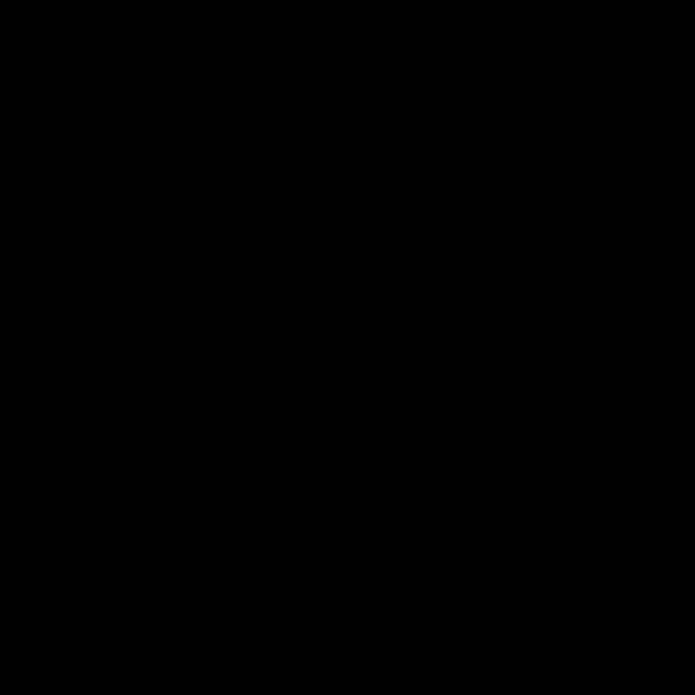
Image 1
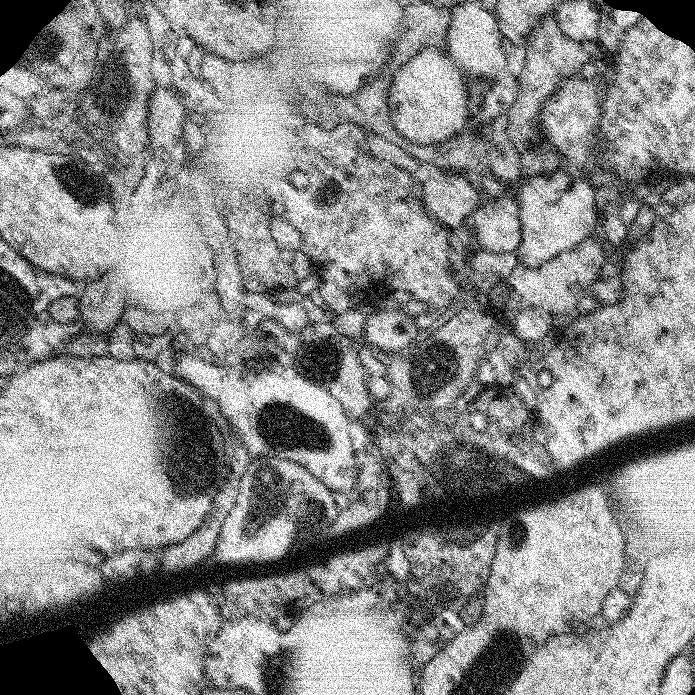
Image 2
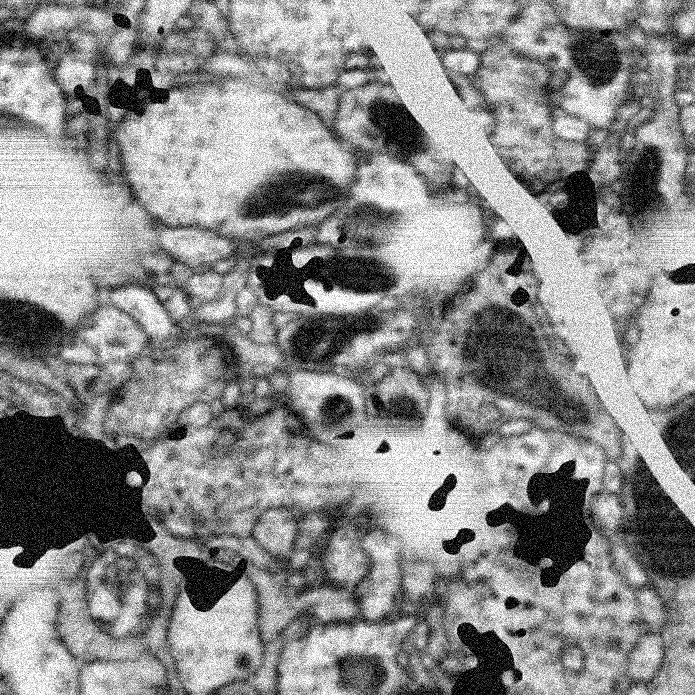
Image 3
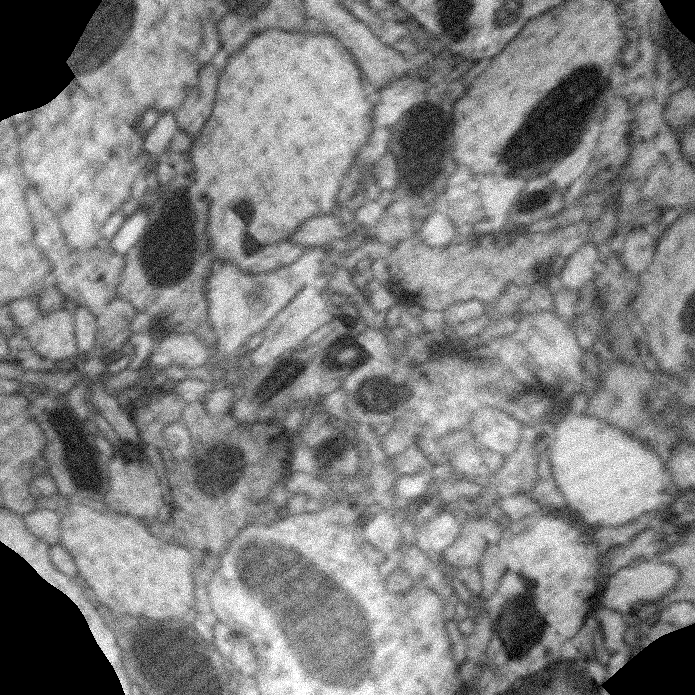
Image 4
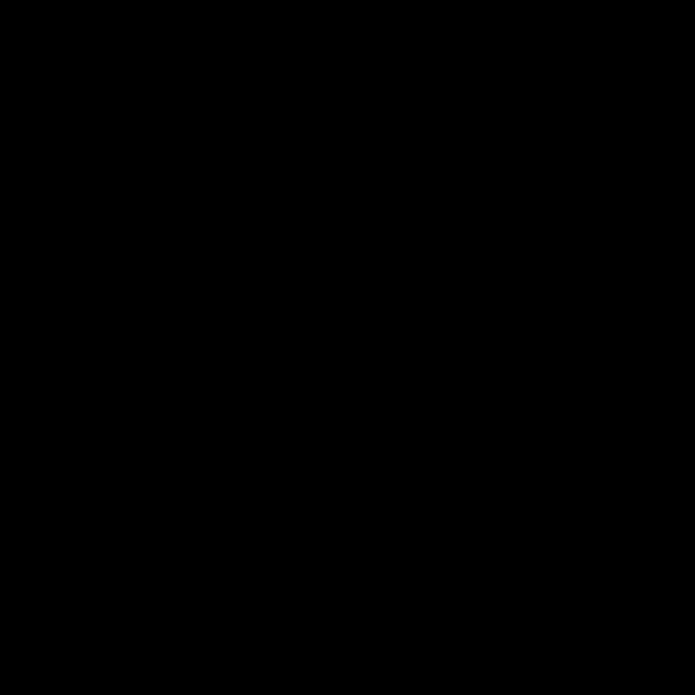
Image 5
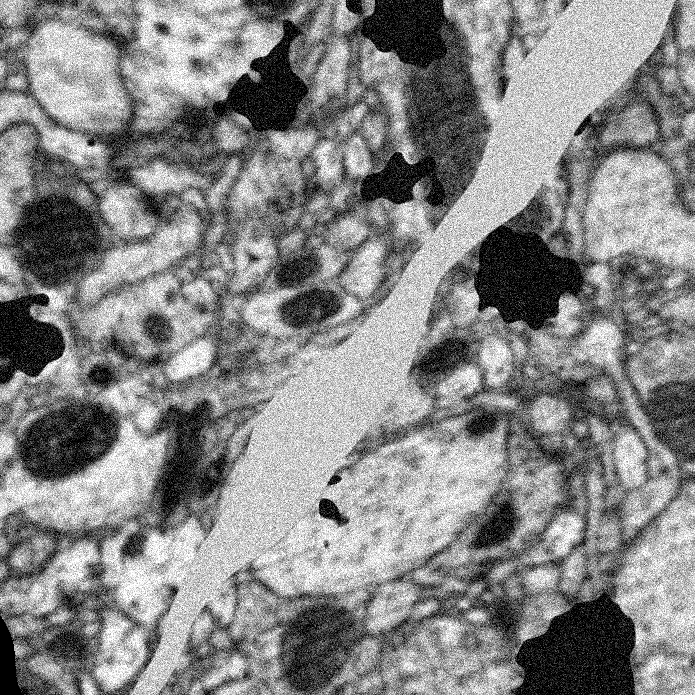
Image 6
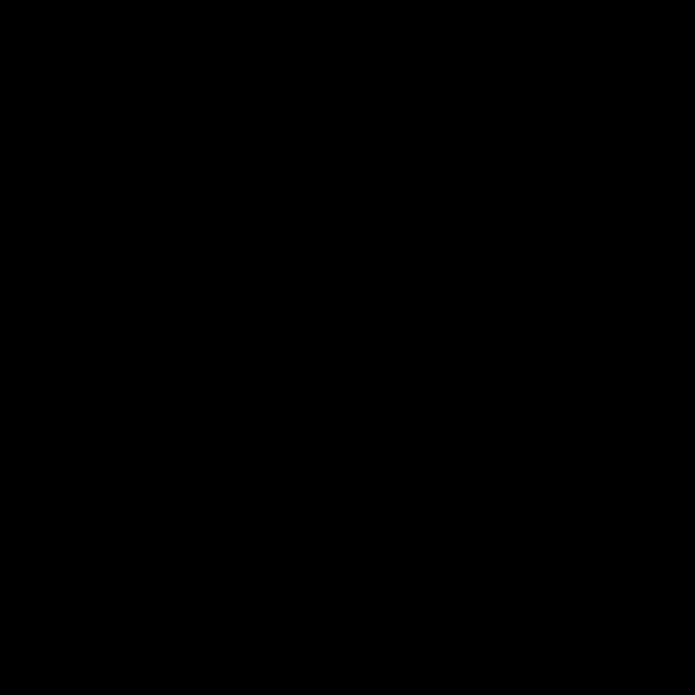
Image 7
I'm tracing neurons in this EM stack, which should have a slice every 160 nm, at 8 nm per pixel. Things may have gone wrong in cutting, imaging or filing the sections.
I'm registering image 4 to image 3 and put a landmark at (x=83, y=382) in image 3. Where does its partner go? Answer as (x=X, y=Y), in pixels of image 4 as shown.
(x=532, y=195)

